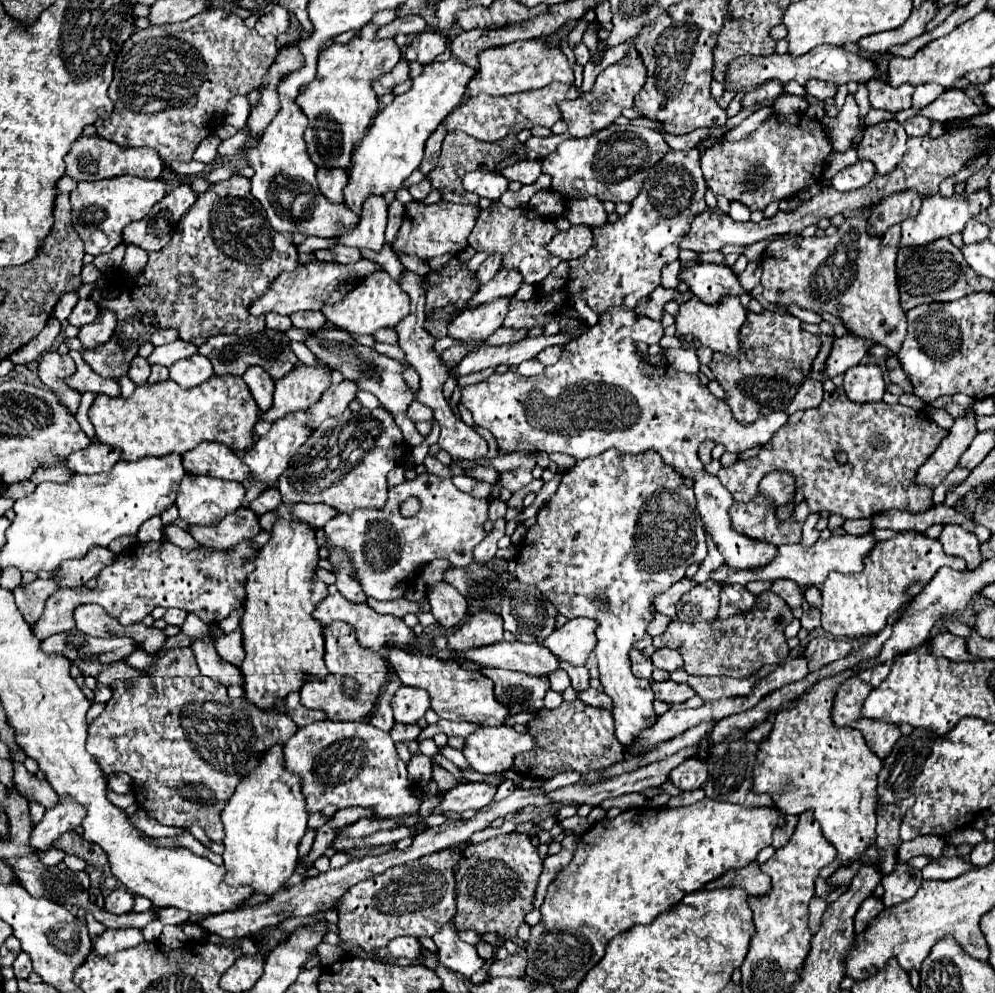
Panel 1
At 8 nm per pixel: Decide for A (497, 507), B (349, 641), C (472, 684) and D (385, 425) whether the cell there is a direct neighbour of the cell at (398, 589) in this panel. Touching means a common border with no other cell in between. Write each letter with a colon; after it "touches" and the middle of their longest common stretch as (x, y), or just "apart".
A: touches (487, 511)
B: apart
C: apart
D: touches (368, 508)

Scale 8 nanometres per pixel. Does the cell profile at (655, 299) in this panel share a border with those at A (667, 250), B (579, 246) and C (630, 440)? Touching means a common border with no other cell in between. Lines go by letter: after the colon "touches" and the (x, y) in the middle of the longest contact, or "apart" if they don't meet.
A: touches (645, 295)
B: apart
C: touches (646, 316)

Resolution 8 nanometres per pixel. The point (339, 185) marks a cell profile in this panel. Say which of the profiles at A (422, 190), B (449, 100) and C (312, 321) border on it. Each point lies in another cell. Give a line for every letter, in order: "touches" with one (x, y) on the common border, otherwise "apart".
A: apart
B: touches (346, 186)
C: apart

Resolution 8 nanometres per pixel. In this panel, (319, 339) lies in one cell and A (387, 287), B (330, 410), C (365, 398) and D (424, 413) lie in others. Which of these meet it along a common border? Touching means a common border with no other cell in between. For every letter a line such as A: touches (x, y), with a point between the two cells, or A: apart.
A: touches (339, 327)
B: touches (352, 381)
C: touches (372, 395)
D: touches (406, 412)

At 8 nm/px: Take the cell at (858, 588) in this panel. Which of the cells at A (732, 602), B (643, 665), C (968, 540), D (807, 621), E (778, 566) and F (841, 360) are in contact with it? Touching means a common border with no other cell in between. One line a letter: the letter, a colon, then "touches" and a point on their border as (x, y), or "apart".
A: apart
B: apart
C: touches (950, 554)
D: touches (819, 618)
E: touches (851, 573)
F: apart

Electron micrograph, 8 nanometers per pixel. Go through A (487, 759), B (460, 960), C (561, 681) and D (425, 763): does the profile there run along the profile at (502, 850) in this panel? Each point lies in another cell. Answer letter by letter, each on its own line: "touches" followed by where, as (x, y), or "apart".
A: apart
B: touches (454, 926)
C: apart
D: apart

